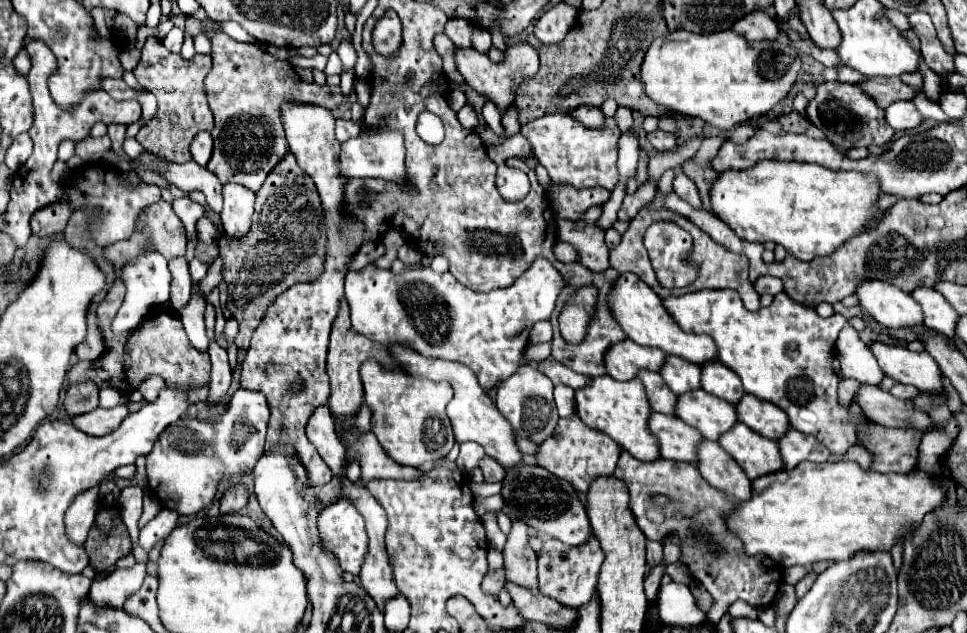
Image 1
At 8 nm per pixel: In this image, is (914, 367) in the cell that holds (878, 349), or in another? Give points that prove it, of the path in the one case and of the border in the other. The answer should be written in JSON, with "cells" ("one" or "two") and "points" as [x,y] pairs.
{"cells":"one","points":[[896,364]]}

